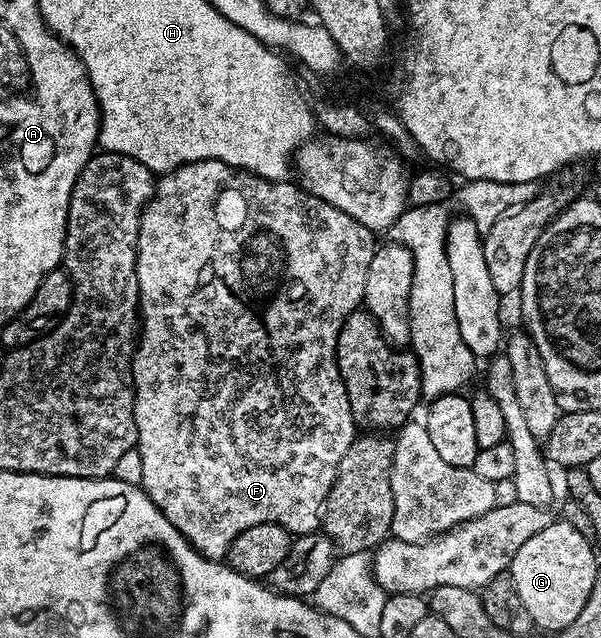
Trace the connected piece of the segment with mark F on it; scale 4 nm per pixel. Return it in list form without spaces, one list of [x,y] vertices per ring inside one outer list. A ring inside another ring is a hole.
[[[220,161],[189,163],[188,165],[182,165],[180,169],[175,169],[172,173],[162,174],[158,178],[155,194],[147,202],[147,206],[144,207],[139,220],[135,270],[137,271],[137,283],[139,284],[139,320],[141,328],[137,334],[135,355],[131,358],[131,384],[135,391],[135,426],[139,436],[137,448],[141,455],[141,479],[143,480],[141,488],[144,493],[149,495],[152,503],[163,512],[165,519],[169,519],[169,523],[173,523],[173,527],[177,527],[177,531],[181,531],[181,535],[185,535],[187,542],[202,557],[206,557],[208,561],[223,561],[233,543],[233,539],[237,539],[237,535],[241,535],[241,531],[245,531],[253,523],[256,525],[261,523],[284,525],[293,535],[316,532],[323,520],[323,505],[327,502],[329,491],[337,479],[337,467],[341,463],[341,455],[345,455],[345,451],[349,451],[349,447],[357,436],[353,411],[349,407],[349,395],[345,391],[345,383],[341,379],[337,367],[335,348],[337,347],[337,335],[341,331],[345,319],[350,313],[354,313],[356,309],[363,305],[365,279],[369,275],[369,263],[373,263],[373,255],[377,248],[376,234],[372,230],[365,228],[361,223],[357,223],[357,219],[345,215],[345,211],[325,203],[321,198],[313,196],[312,193],[307,192],[298,184],[295,184],[296,186],[291,184],[290,180],[266,181],[264,177],[259,177],[256,173],[246,169],[234,169],[232,165],[226,165]]]

